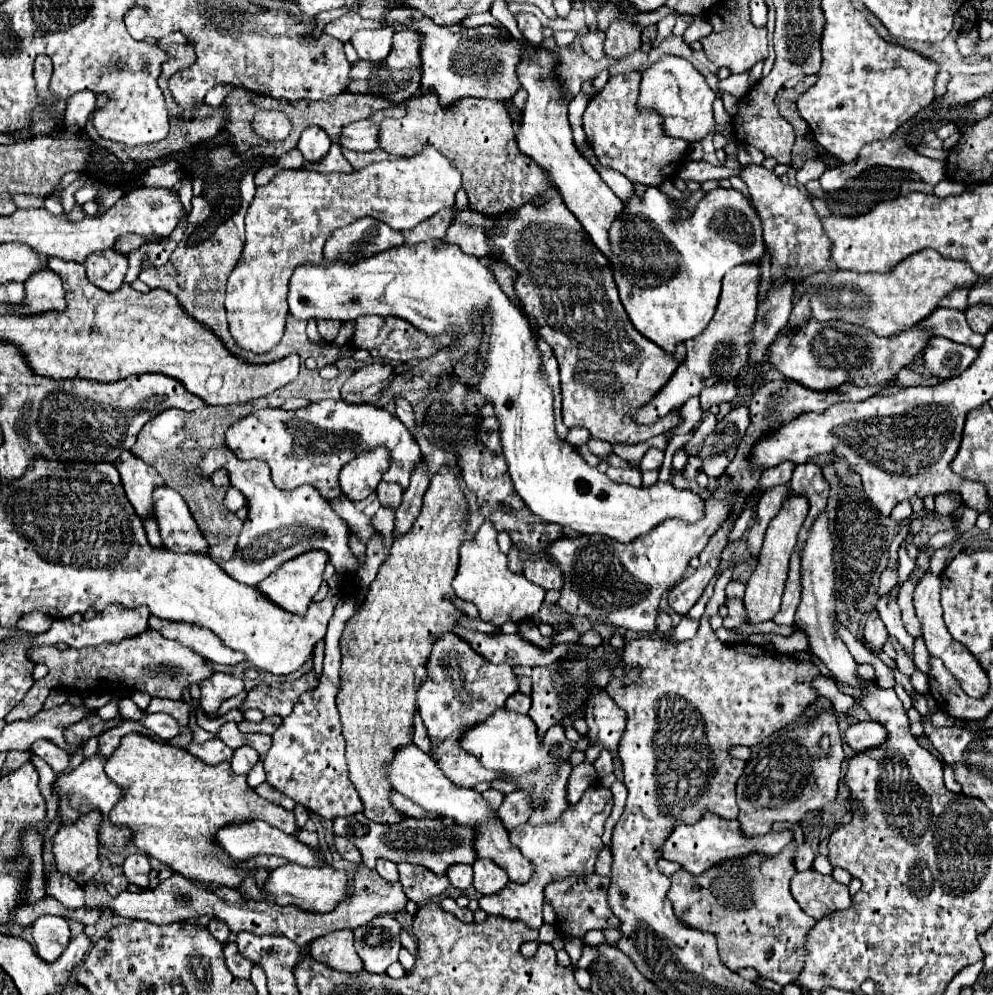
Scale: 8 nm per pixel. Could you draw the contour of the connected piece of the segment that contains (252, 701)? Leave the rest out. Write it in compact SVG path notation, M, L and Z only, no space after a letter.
M307 673L291 683L273 683L273 685L257 685L247 693L247 699L241 703L241 711L245 709L259 709L263 715L279 715L287 717L293 705L297 703L299 695L317 687L315 673Z

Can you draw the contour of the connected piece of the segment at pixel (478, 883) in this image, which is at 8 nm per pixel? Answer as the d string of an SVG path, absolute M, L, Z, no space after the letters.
M477 859L473 865L473 871L475 871L473 885L481 895L499 893L509 883L507 873L489 859Z

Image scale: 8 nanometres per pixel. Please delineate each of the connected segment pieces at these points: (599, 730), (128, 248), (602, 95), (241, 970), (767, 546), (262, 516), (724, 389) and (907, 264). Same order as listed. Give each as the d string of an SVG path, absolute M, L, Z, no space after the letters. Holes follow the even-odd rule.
M595 691L587 699L585 721L589 725L585 737L590 741L590 747L585 751L585 760L593 763L603 749L617 753L619 739L627 725L627 715L609 695L605 695L605 691Z
M125 235L125 237L121 237L121 239L117 241L117 251L123 251L123 253L127 255L127 253L131 253L133 249L139 249L143 243L145 243L145 239L139 237L139 235Z
M625 73L613 77L589 101L583 115L583 129L591 139L597 163L601 167L611 167L631 181L657 187L677 173L689 143L683 139L667 137L661 127L661 115L653 111L637 111L635 103L639 97L639 83L641 73Z
M227 943L223 947L223 955L225 955L225 963L229 965L229 971L233 975L237 975L239 979L249 979L249 973L251 973L253 963L239 953L239 949L237 949L235 943Z
M791 491L789 499L785 499L781 511L771 519L767 533L765 533L765 543L763 543L757 567L755 567L751 579L747 581L747 589L745 589L745 595L743 595L743 605L745 605L745 611L747 611L745 621L749 625L771 621L773 615L779 611L781 595L783 595L783 587L785 587L787 571L789 571L789 557L791 557L791 553L797 545L799 529L803 527L807 511L809 511L807 497L803 493Z
M225 445L223 447L215 447L215 449L209 449L201 461L201 471L205 471L203 475L213 475L215 469L219 467L225 467L229 471L229 477L231 477L231 485L237 487L245 499L247 499L247 519L243 523L243 529L237 537L237 547L235 547L235 553L233 553L233 559L229 561L217 561L213 559L215 563L219 563L219 567L229 575L233 577L235 581L239 583L245 583L245 585L257 585L259 581L263 581L275 567L283 565L285 559L293 559L305 551L311 551L311 549L319 549L319 551L325 551L331 559L331 563L335 565L335 569L339 573L353 573L357 569L357 559L353 557L351 549L349 549L349 527L347 523L331 509L329 501L325 501L319 491L311 485L301 485L293 491L281 491L273 485L271 477L269 477L269 465L265 461L257 461L257 459L251 459L251 461L241 461L237 459Z
M719 383L715 387L707 387L701 391L701 411L709 411L713 405L729 403L735 397L735 383Z
M923 249L899 263L891 273L853 273L839 271L831 279L815 277L821 281L817 295L811 299L811 317L817 321L843 319L853 325L873 329L877 335L899 335L901 331L927 319L943 297L953 289L971 287L977 281L973 269L961 259L945 259L935 249ZM827 281L827 285L825 285Z

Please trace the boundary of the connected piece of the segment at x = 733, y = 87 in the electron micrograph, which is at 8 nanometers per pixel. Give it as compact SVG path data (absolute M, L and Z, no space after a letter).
M741 73L741 75L729 75L727 79L719 81L719 93L731 93L735 95L737 99L741 99L745 95L745 91L749 89L749 83L747 83L747 73Z

